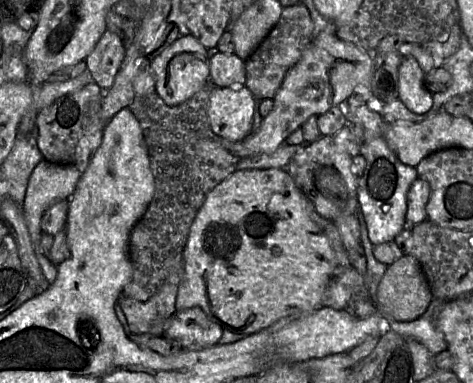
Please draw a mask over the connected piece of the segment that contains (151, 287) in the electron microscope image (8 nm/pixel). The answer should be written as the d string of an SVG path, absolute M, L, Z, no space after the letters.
M211 81L178 106L169 106L157 92L135 96L129 110L139 121L147 144L151 170L154 176L155 191L153 198L138 223L134 226L129 240L129 258L133 268L130 282L122 295L137 301L146 301L154 296L175 269L180 269L183 251L186 246L190 228L205 202L207 195L234 171L242 159L232 155L222 144L222 137L211 129L207 109L210 94L215 87Z

